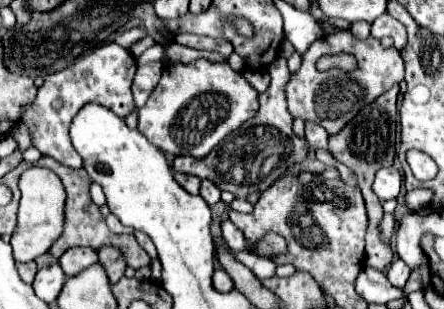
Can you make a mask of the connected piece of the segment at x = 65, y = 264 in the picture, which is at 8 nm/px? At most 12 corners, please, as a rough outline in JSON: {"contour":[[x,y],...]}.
{"contour":[[87,247],[65,251],[59,265],[67,277],[97,263]]}

